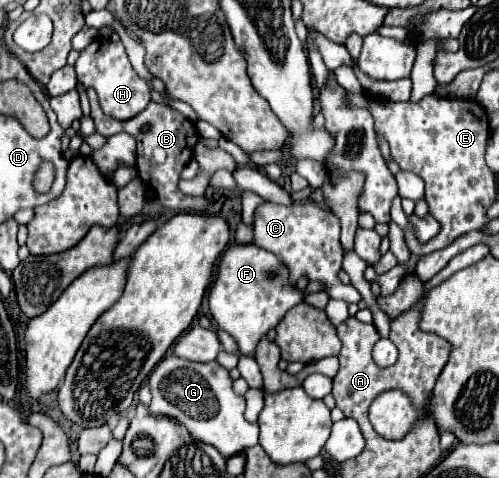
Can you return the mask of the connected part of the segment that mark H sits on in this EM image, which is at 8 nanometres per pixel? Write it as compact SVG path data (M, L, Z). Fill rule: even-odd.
M96 38L86 50L80 52L80 58L76 62L76 74L78 80L86 88L94 88L102 106L102 112L116 120L130 120L138 112L142 112L150 102L150 90L144 80L134 72L128 54L124 50L122 42L112 42L108 38Z

